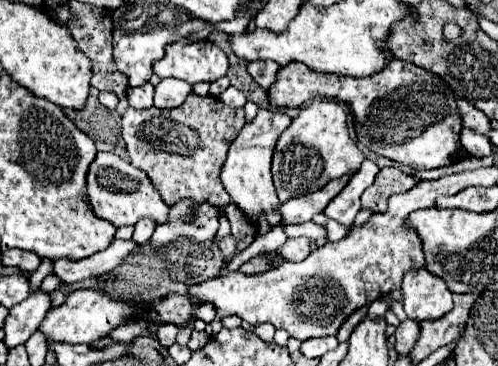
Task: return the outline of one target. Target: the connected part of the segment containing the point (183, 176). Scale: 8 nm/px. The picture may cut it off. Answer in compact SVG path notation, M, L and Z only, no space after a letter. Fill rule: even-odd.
M190 93L184 101L184 105L176 109L132 109L128 107L122 115L122 137L126 143L126 151L130 155L130 163L144 169L148 177L152 179L154 187L160 191L162 199L172 205L178 199L194 199L194 201L210 201L216 207L226 207L230 203L230 197L220 181L220 169L226 161L226 153L230 143L236 139L240 129L246 123L244 109L232 109L224 105L216 97L200 97L196 93Z

